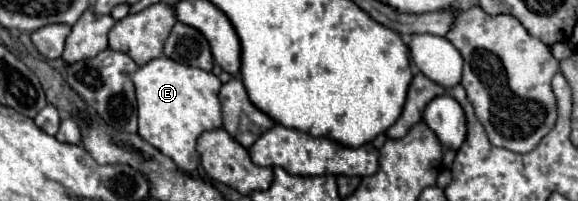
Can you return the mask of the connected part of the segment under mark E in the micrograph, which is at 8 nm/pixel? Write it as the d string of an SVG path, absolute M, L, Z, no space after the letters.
M166 55L138 67L130 77L138 101L138 135L174 159L182 171L196 171L200 167L200 153L196 151L198 135L222 127L222 107L218 99L220 79L214 73L176 63Z

